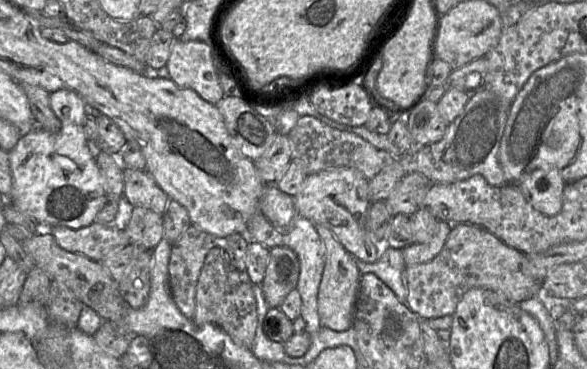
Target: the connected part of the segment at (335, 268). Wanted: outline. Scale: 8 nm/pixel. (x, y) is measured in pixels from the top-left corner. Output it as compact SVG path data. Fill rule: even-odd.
M315 225L315 228L326 248L325 265L317 295L320 324L337 332L346 331L353 324L362 274L357 267L357 259L347 252L330 230L322 225Z

